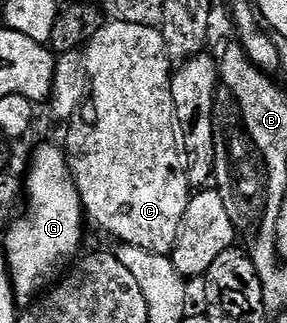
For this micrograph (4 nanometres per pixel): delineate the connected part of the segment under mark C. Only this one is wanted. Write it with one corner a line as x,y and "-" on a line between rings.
116,21
116,23
103,22
102,27
90,38
90,42
84,48
84,70
88,76
88,107
90,103
91,119
89,123
88,120
82,119
83,117
78,117
69,124
71,127
70,132
66,135
64,150
67,159
70,160
70,172
74,175
74,180
78,186
85,214
89,218
91,215
108,234
115,235
119,244
138,246
142,250
151,251
152,254
169,256
176,245
177,234
180,233
180,225
184,220
184,213
188,209
192,196
192,188
190,178
186,175
186,161
180,146
180,131
174,118
174,102
172,101
172,89
170,88
172,62
166,53
165,39
161,30
157,27
123,21

